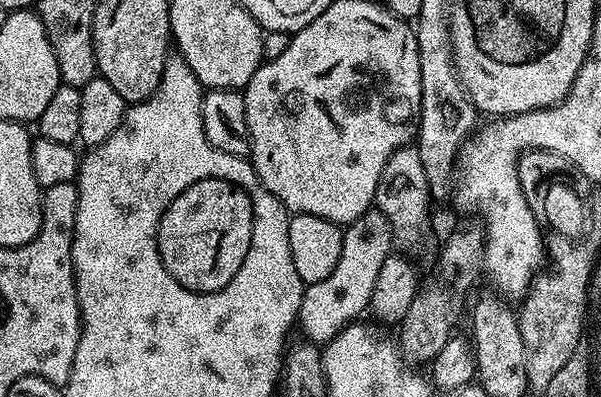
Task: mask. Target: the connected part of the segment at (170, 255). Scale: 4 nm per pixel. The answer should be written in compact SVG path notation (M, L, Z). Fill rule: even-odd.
M205 178L189 185L174 198L165 210L157 230L157 246L161 262L170 276L182 287L201 294L222 290L239 271L251 247L252 224L251 198L247 191L234 182L223 178Z

